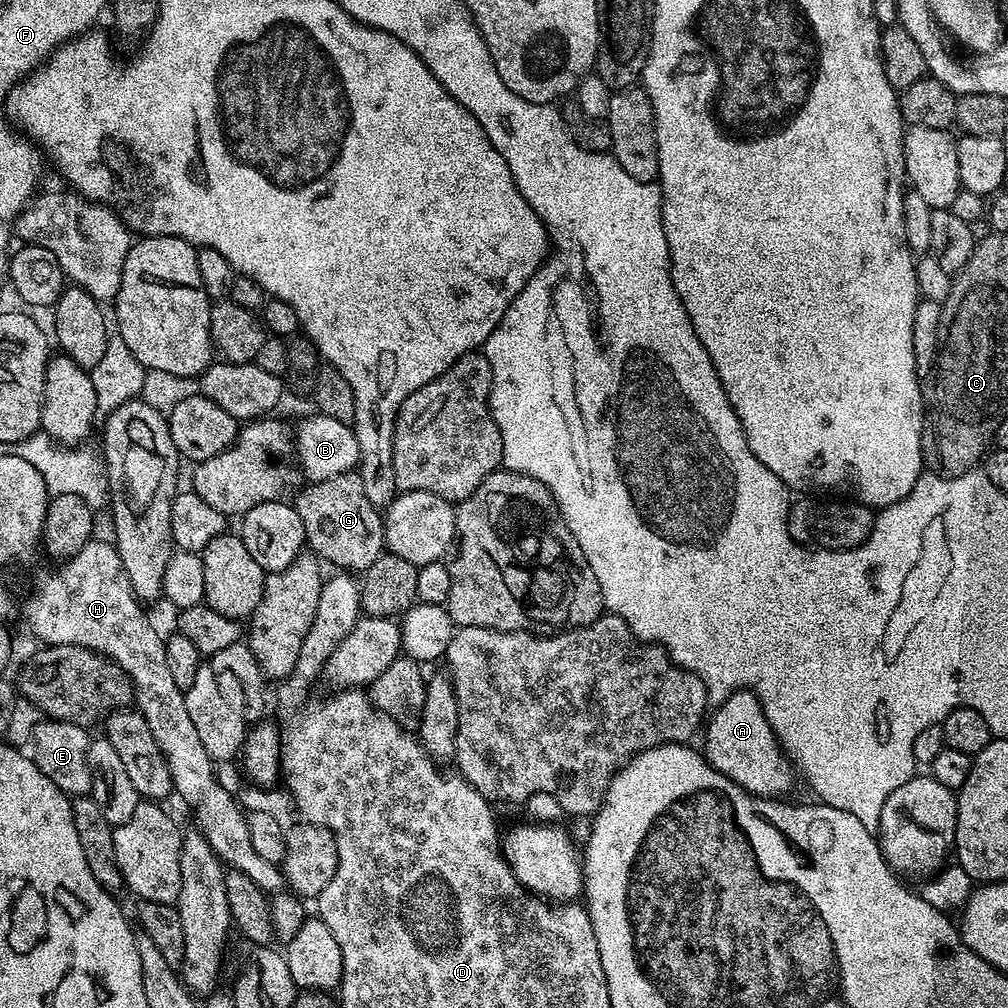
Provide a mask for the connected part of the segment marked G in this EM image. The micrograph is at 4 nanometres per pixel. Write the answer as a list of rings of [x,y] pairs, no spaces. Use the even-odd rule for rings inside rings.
[[[353,470],[346,474],[338,474],[334,478],[326,478],[317,484],[309,483],[308,488],[301,487],[295,493],[294,506],[298,510],[298,518],[302,518],[304,539],[307,547],[320,557],[325,565],[333,564],[333,569],[343,570],[348,574],[362,574],[385,551],[384,522],[381,513],[366,498],[362,491],[362,478],[359,471]]]

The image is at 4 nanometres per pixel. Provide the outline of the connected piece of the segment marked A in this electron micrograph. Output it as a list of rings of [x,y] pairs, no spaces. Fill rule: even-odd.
[[[747,690],[732,692],[722,703],[715,705],[713,712],[716,713],[707,717],[706,727],[703,729],[704,759],[723,776],[730,778],[738,787],[745,788],[753,796],[787,797],[787,792],[792,788],[794,768],[776,741],[776,735],[766,722],[766,716],[755,694]]]

